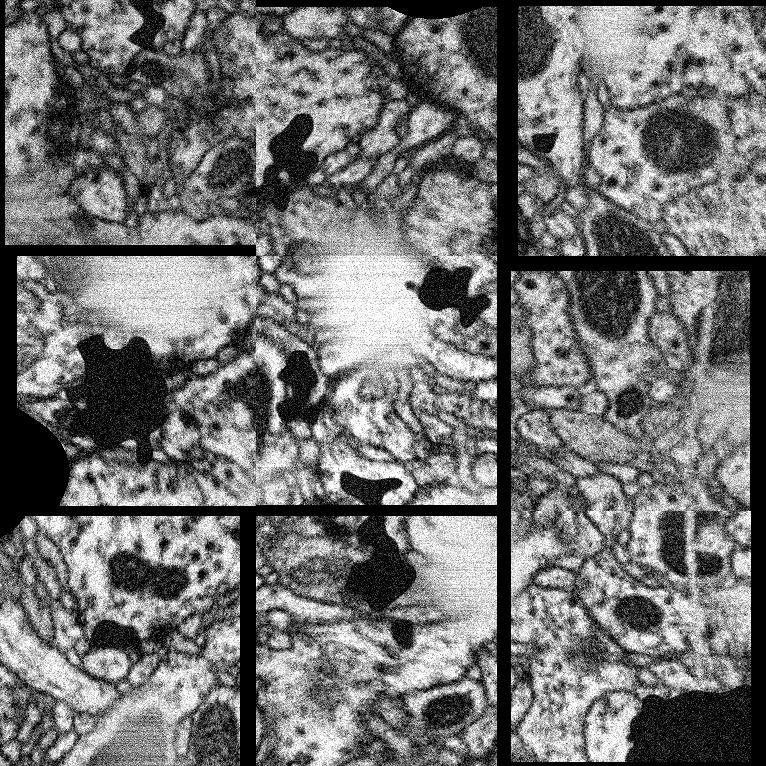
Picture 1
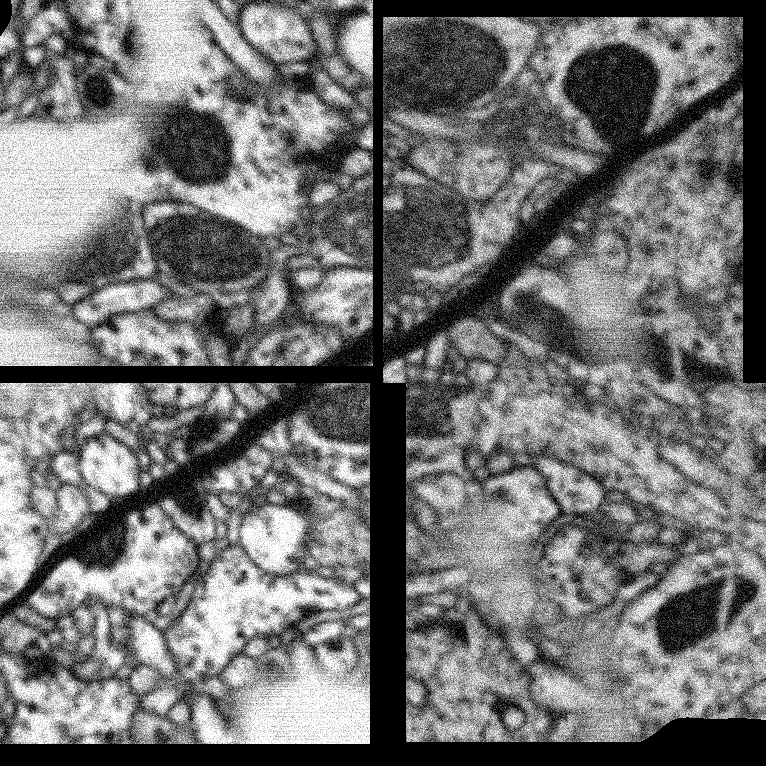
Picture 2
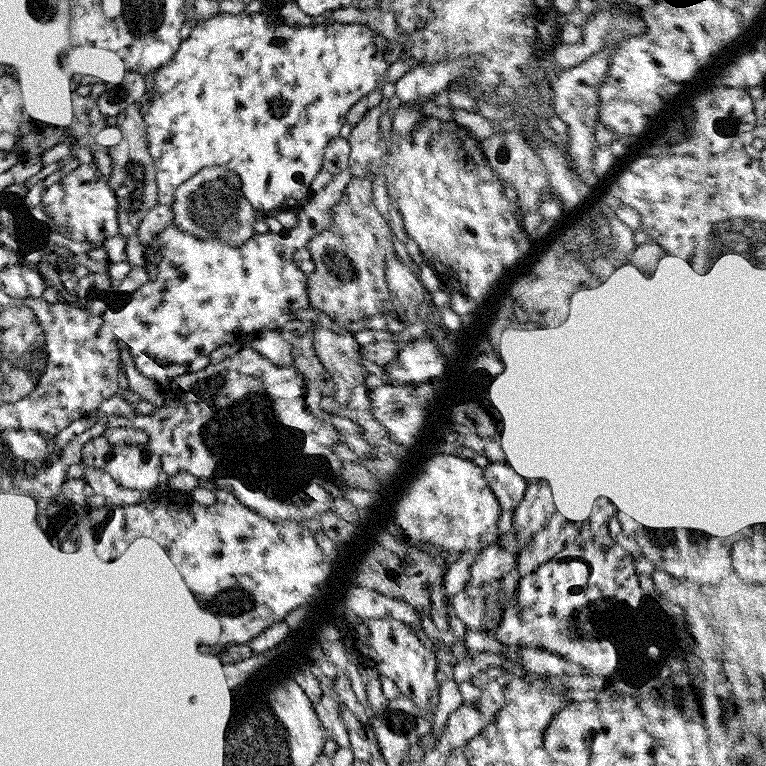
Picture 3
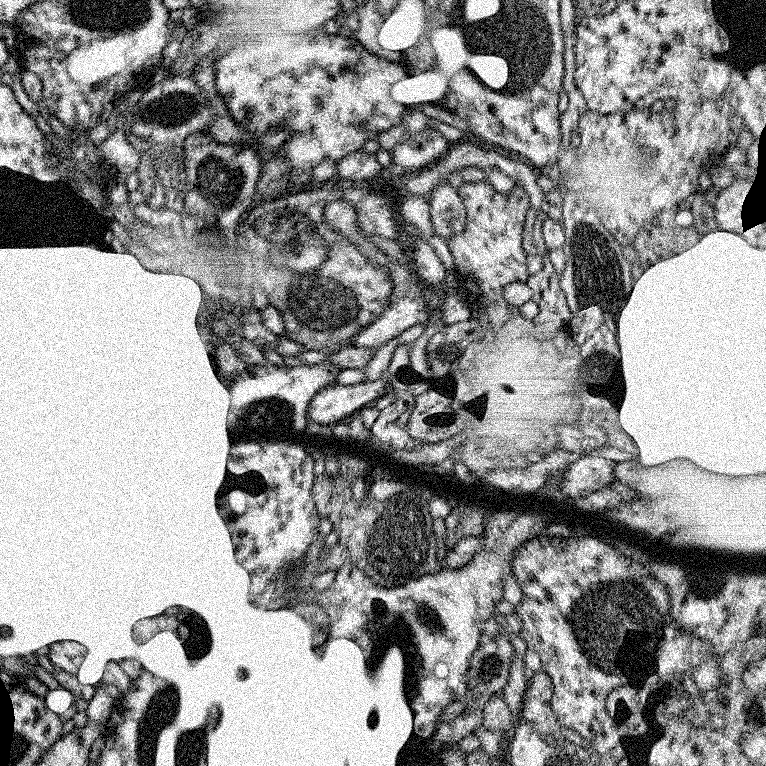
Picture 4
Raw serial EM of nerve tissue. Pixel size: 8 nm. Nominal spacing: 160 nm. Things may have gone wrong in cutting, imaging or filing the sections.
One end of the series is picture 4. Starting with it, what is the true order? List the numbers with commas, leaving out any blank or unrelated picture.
4, 1, 3, 2

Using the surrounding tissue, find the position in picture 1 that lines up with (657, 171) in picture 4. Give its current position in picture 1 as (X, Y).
(703, 158)

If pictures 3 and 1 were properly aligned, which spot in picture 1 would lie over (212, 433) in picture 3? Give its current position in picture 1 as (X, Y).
(207, 412)

